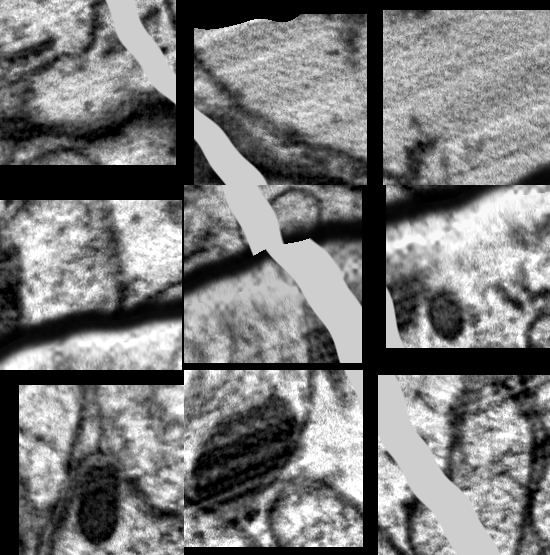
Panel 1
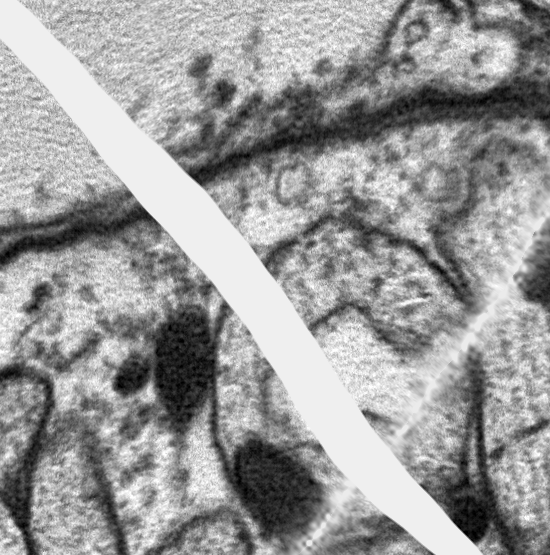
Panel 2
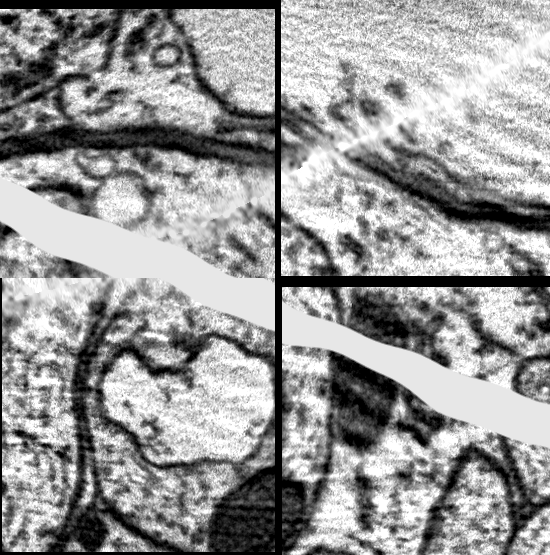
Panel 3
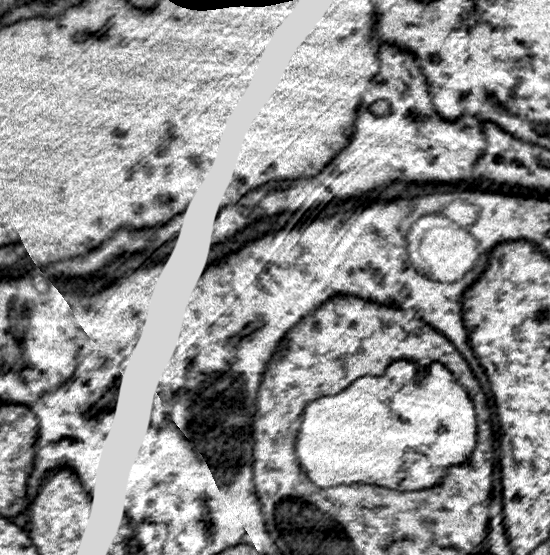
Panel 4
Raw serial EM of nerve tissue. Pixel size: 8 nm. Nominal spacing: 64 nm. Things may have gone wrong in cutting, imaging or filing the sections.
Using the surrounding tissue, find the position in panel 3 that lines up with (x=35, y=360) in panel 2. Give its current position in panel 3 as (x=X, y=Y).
(x=537, y=339)

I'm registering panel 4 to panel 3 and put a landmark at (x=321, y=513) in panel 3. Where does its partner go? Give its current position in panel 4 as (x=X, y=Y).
(x=257, y=526)

